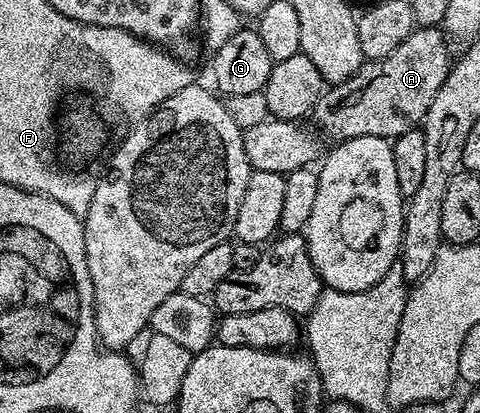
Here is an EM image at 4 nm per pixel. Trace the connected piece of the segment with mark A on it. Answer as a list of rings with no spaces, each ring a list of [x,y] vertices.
[[[418,27],[384,59],[366,61],[347,81],[330,85],[314,104],[312,121],[335,142],[353,137],[393,139],[425,122],[428,107],[444,83],[452,64],[451,46],[438,27]]]

